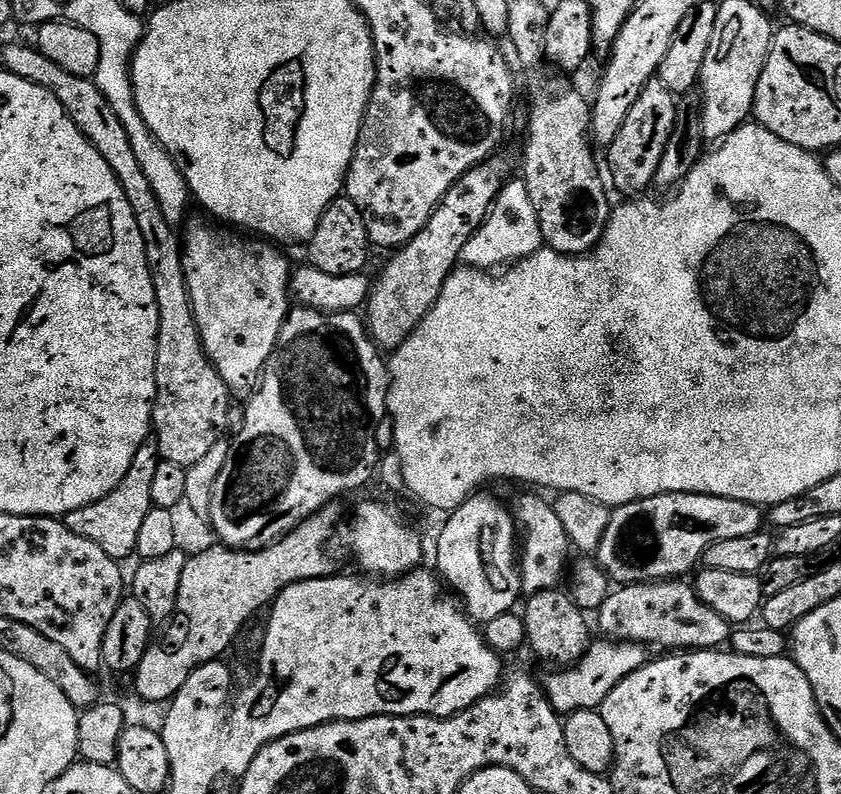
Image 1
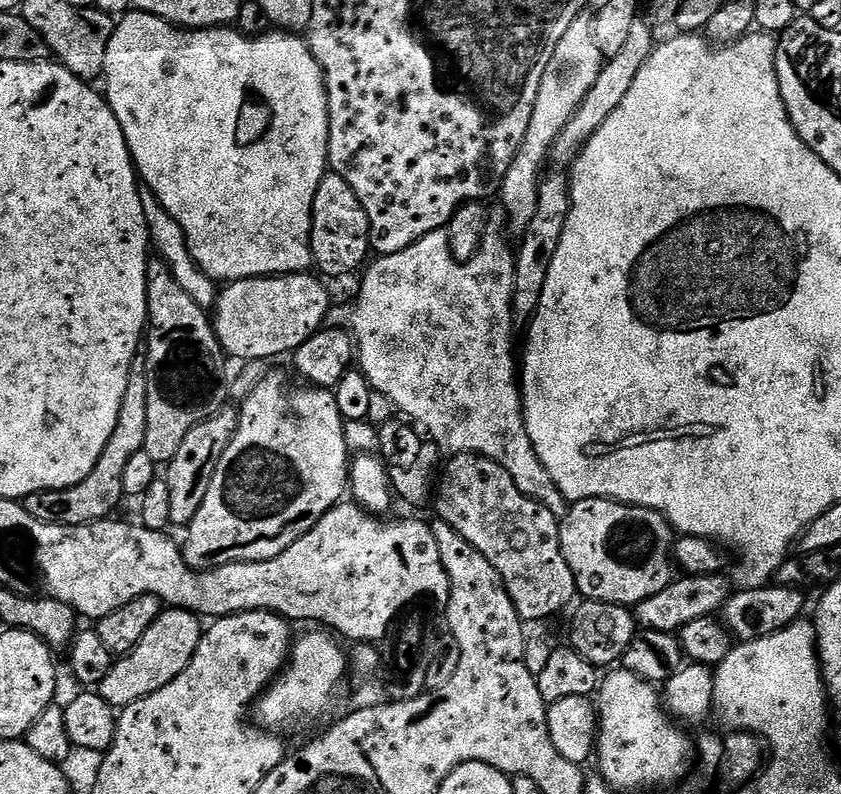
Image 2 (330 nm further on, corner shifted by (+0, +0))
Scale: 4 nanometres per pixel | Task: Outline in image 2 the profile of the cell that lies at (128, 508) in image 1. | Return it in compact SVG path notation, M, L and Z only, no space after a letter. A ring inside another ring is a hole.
M143 363L132 366L132 373L126 386L126 398L122 398L122 410L118 414L118 426L114 434L110 434L110 442L106 442L106 450L102 450L102 458L78 482L78 486L64 488L61 492L39 492L30 494L22 501L26 514L30 518L38 518L38 522L47 524L89 524L95 520L107 520L125 499L122 490L122 470L126 470L126 462L144 447L146 426L148 425L148 380L144 377Z

